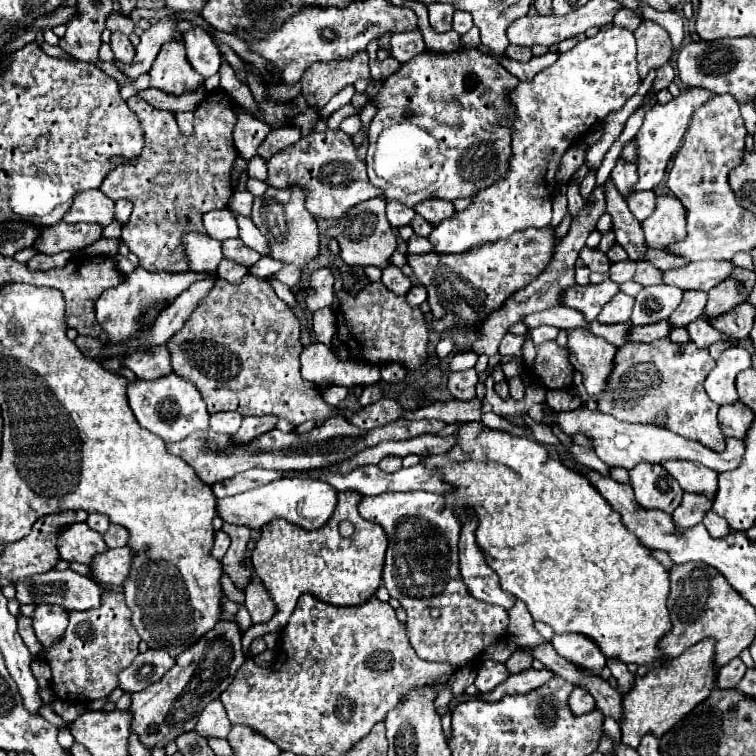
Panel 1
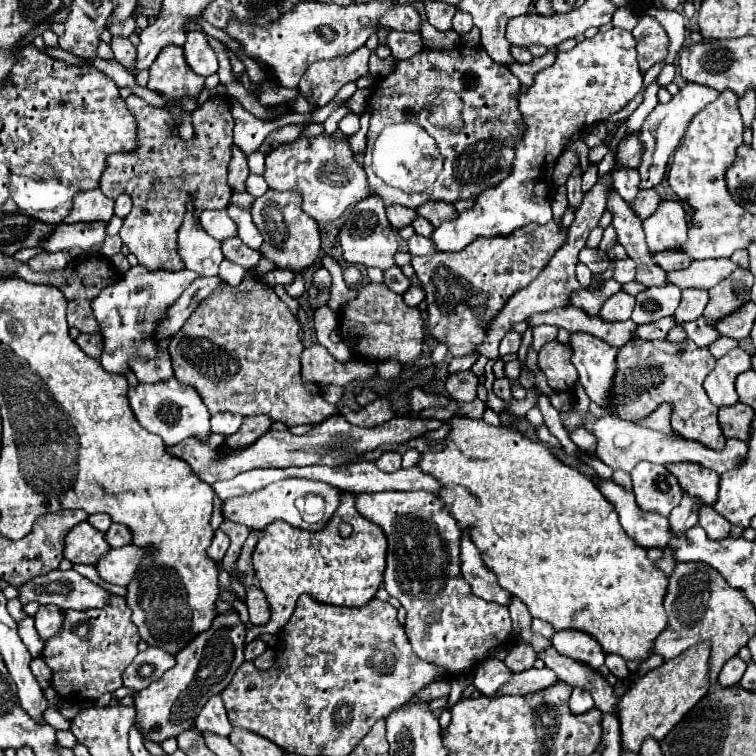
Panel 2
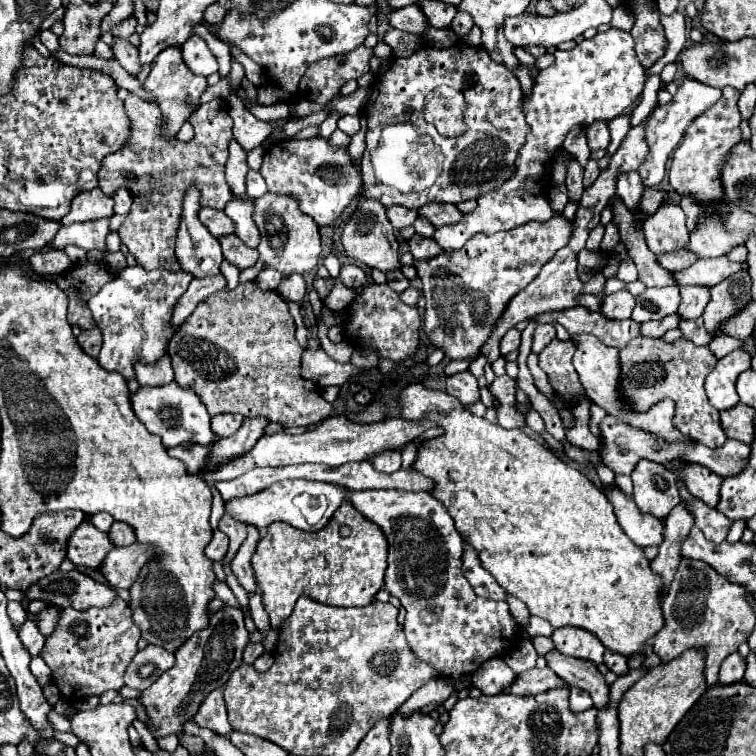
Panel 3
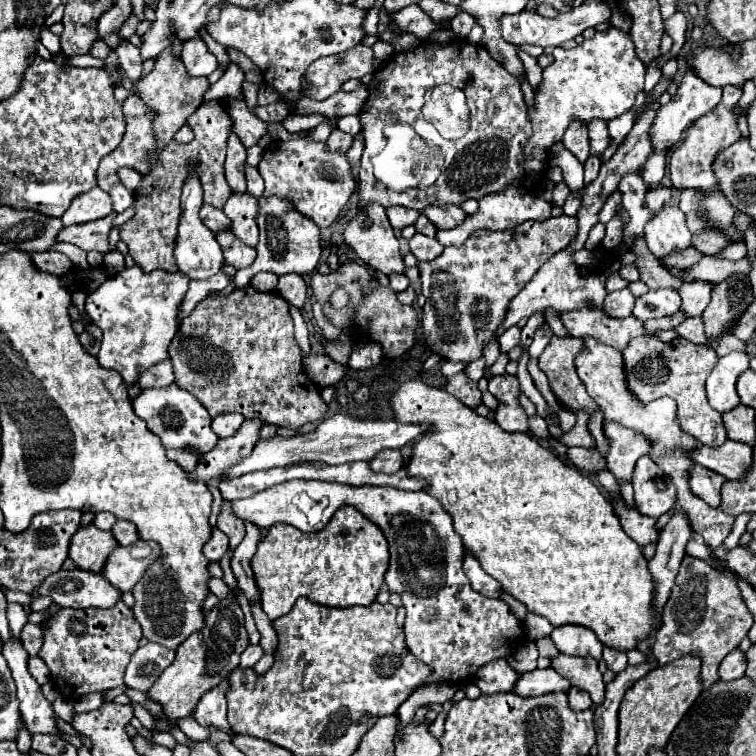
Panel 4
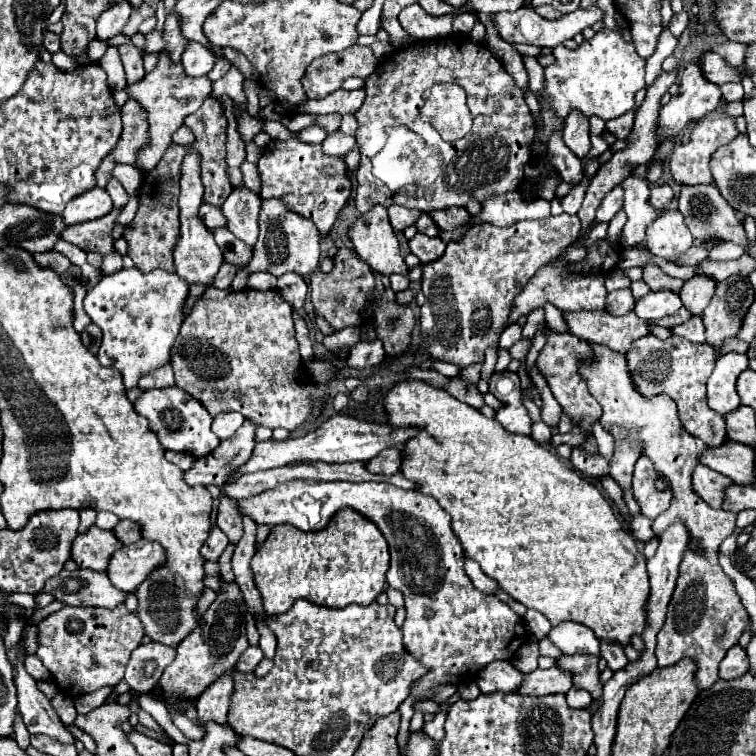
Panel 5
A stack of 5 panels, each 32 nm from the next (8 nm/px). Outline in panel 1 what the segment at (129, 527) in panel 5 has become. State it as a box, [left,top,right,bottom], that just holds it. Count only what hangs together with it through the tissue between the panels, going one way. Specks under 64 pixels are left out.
[104,524,130,548]

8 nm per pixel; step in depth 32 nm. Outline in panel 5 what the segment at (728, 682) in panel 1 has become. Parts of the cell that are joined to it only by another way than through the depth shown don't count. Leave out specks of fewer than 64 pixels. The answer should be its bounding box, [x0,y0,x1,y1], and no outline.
[720,644,750,680]

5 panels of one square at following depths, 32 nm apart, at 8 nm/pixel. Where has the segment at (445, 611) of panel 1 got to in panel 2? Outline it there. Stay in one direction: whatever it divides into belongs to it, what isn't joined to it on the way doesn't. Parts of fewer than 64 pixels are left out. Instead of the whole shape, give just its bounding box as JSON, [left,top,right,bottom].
[354,492,516,676]

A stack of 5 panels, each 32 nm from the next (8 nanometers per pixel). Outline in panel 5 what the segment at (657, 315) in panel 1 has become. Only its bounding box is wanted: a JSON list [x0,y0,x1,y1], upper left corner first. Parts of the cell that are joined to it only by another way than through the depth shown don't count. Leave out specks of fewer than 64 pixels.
[634,290,682,320]

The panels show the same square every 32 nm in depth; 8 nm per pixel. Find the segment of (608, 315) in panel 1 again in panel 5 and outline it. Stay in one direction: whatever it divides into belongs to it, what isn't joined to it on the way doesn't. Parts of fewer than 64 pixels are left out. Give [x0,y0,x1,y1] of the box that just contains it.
[606,288,634,314]

